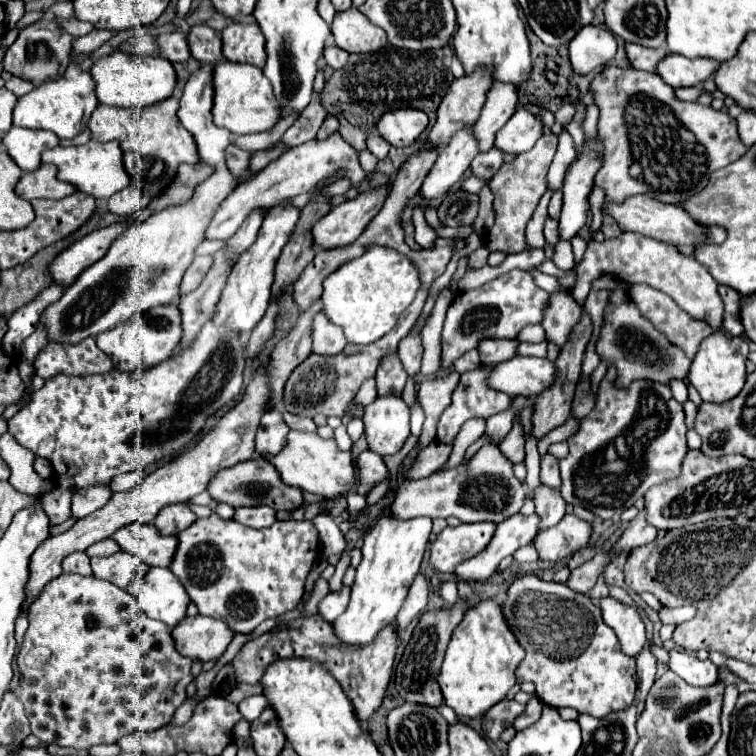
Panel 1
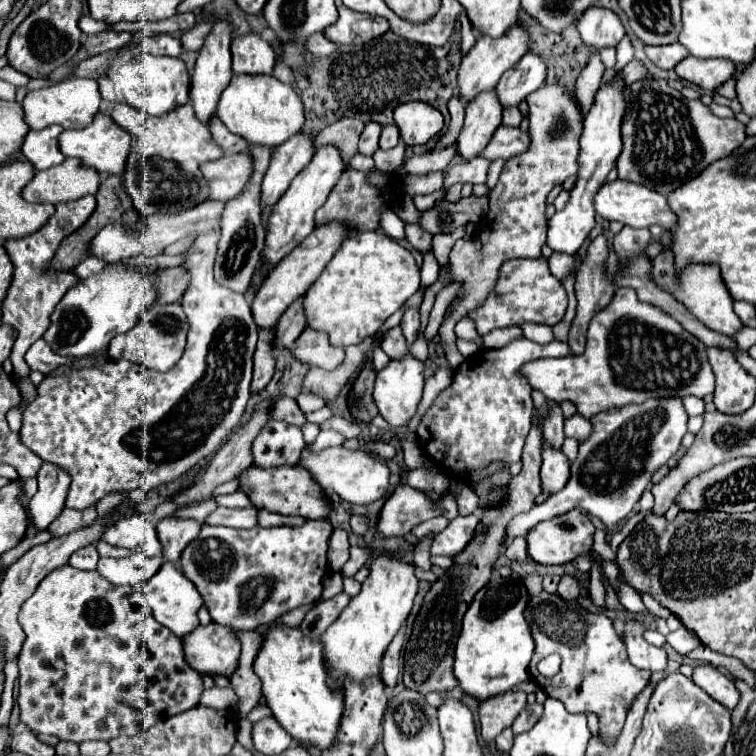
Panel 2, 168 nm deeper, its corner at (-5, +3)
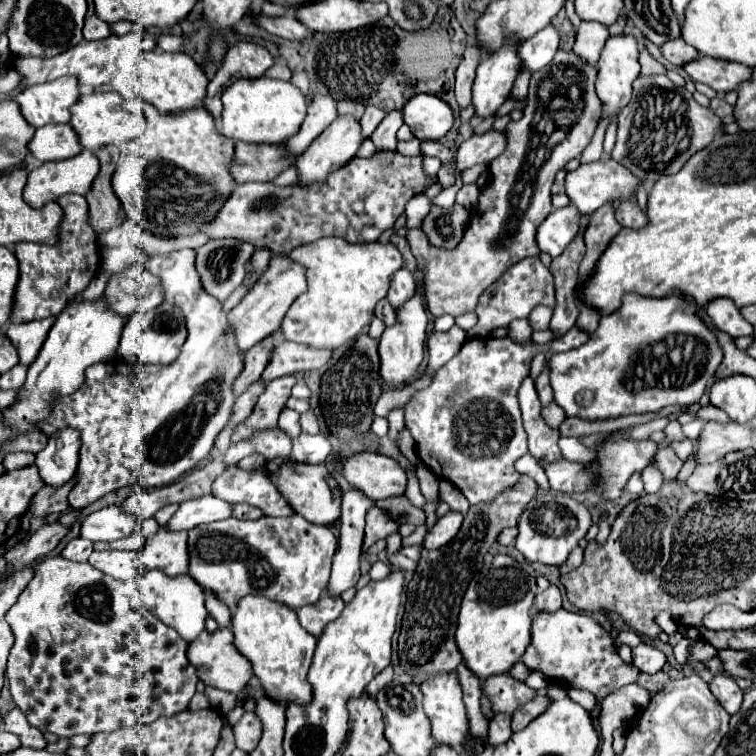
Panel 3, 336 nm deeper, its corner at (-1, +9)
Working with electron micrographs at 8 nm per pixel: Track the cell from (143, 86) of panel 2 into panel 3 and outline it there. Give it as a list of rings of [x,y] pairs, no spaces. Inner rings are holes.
[[[147,51],[139,57],[137,63],[139,75],[135,77],[131,91],[137,93],[143,101],[155,105],[163,115],[181,115],[187,109],[201,107],[207,95],[207,75],[203,69],[185,53],[165,53],[165,51]]]

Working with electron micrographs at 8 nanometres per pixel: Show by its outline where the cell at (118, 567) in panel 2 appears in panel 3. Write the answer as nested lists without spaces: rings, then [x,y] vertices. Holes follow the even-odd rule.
[[[93,551],[89,557],[89,563],[95,569],[121,581],[131,579],[131,575],[137,571],[135,561],[137,561],[135,551]]]

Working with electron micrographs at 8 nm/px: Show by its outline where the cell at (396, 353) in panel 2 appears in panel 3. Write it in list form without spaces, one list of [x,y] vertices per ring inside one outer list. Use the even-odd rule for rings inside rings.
[[[385,297],[385,299],[381,299],[381,301],[377,303],[377,307],[375,307],[375,315],[377,315],[379,319],[383,319],[387,327],[395,323],[395,309],[393,309],[393,307],[391,307],[391,303],[387,301],[387,297]]]

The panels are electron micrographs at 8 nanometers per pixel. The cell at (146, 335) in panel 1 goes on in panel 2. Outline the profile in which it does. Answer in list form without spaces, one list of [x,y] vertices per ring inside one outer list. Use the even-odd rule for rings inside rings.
[[[157,303],[141,315],[139,323],[133,329],[129,329],[127,333],[115,335],[111,339],[109,357],[135,361],[135,363],[141,363],[155,371],[169,371],[183,355],[187,331],[189,331],[189,321],[187,321],[187,315],[185,315],[181,303],[169,303],[169,305]]]

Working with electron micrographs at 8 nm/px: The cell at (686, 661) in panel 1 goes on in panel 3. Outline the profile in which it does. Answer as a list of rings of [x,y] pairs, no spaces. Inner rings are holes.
[[[717,675],[711,685],[709,685],[711,693],[717,697],[717,701],[721,703],[721,707],[729,713],[735,715],[741,709],[741,701],[743,701],[743,691],[739,689],[739,685],[733,681],[733,677],[727,675]]]

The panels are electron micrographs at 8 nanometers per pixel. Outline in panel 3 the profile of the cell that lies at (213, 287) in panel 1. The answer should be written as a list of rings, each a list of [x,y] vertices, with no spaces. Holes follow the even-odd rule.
[[[235,239],[209,241],[195,249],[195,269],[207,293],[225,301],[245,279],[245,261],[253,255],[253,247]]]

